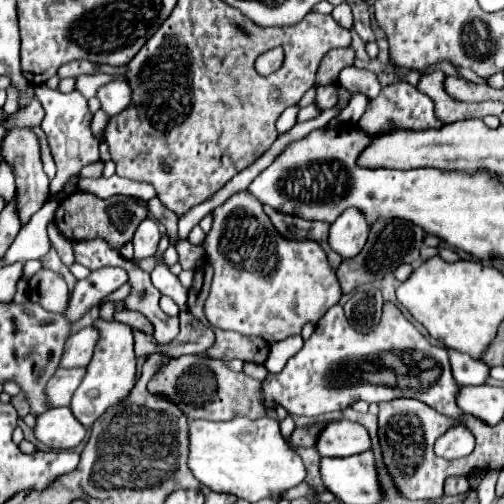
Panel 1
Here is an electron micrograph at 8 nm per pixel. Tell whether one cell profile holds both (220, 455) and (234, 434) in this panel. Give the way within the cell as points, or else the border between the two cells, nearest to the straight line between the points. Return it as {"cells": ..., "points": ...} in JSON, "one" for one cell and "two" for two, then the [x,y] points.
{"cells":"one","points":[[225,445]]}

